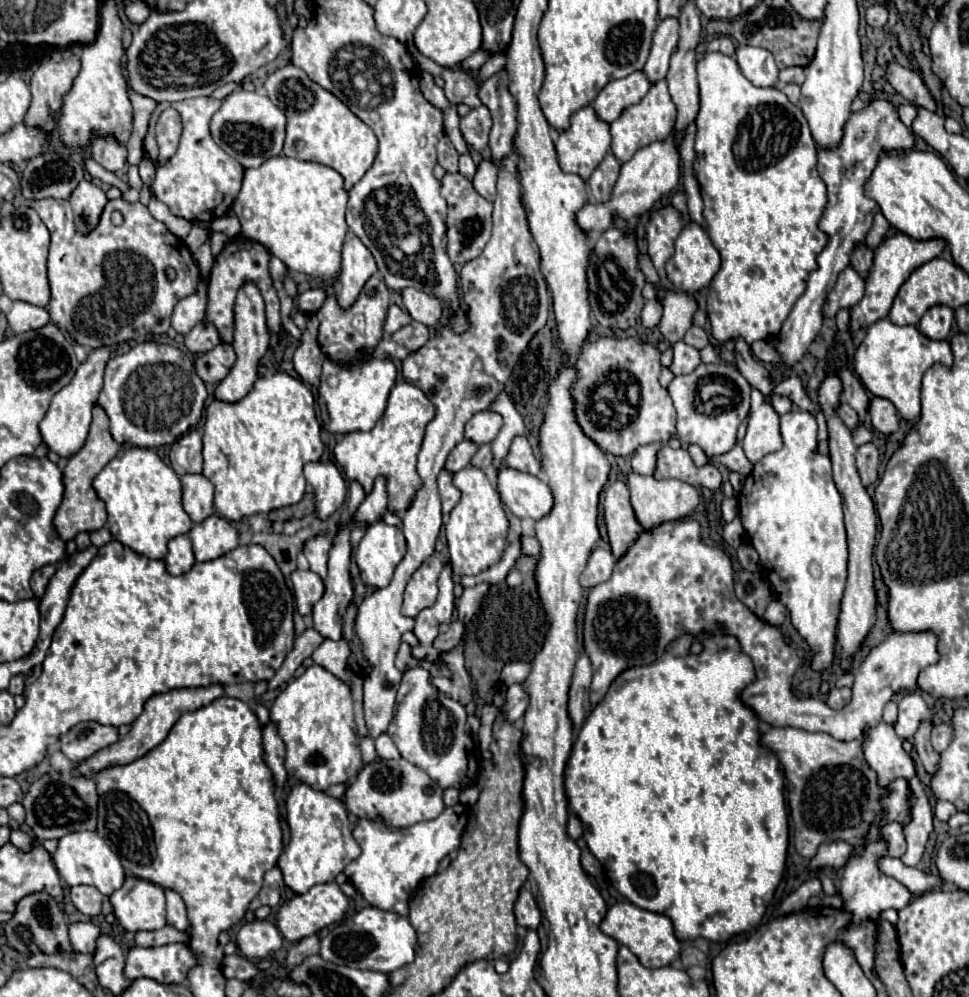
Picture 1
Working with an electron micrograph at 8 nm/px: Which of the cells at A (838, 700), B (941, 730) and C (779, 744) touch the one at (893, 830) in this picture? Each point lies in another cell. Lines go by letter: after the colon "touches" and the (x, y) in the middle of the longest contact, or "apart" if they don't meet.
A: apart
B: apart
C: touches (893, 822)

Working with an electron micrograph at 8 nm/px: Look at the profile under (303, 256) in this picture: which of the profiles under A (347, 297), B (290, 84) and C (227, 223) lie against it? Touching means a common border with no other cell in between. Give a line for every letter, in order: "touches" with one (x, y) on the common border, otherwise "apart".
A: touches (341, 256)
B: touches (320, 163)
C: touches (240, 224)

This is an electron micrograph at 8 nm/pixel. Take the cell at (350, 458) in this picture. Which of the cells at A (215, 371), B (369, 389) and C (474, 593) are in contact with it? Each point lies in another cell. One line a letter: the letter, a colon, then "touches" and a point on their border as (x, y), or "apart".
A: apart
B: touches (378, 418)
C: apart

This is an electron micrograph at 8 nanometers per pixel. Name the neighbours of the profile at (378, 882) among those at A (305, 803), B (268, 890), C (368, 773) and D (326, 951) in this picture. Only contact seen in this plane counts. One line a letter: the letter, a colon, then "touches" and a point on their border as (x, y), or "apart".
A: touches (358, 845)
B: apart
C: touches (402, 827)
D: touches (388, 910)

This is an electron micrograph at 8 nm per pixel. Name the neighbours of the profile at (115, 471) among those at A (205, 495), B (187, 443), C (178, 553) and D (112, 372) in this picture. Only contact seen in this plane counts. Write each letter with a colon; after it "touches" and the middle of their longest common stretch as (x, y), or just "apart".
A: touches (181, 502)
B: touches (173, 469)
C: touches (170, 540)
D: touches (144, 447)

